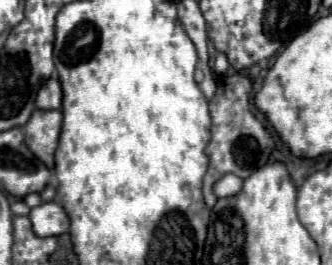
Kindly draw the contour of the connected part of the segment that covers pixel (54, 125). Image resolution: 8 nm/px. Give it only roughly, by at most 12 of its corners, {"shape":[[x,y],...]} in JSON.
{"shape":[[35,110],[23,126],[27,148],[53,168],[63,114]]}

